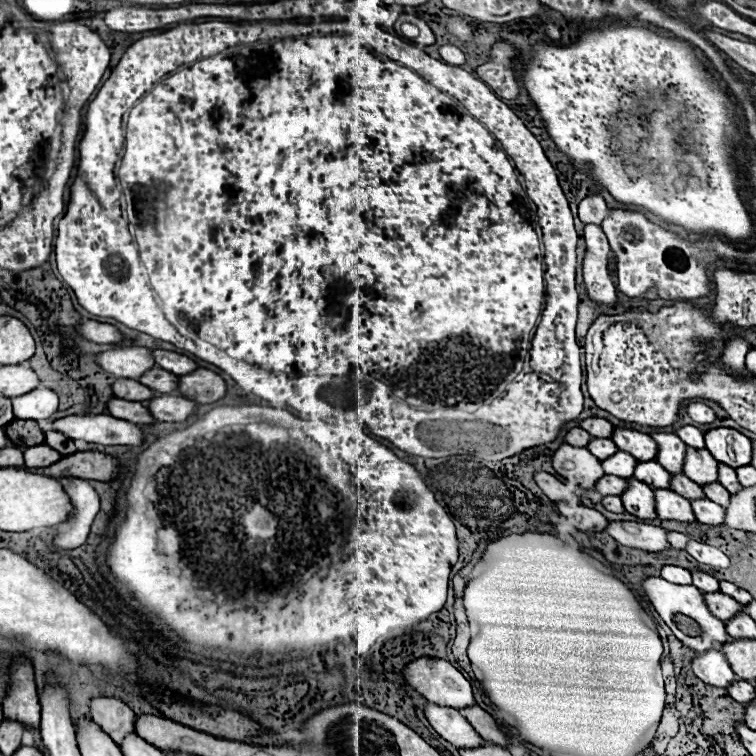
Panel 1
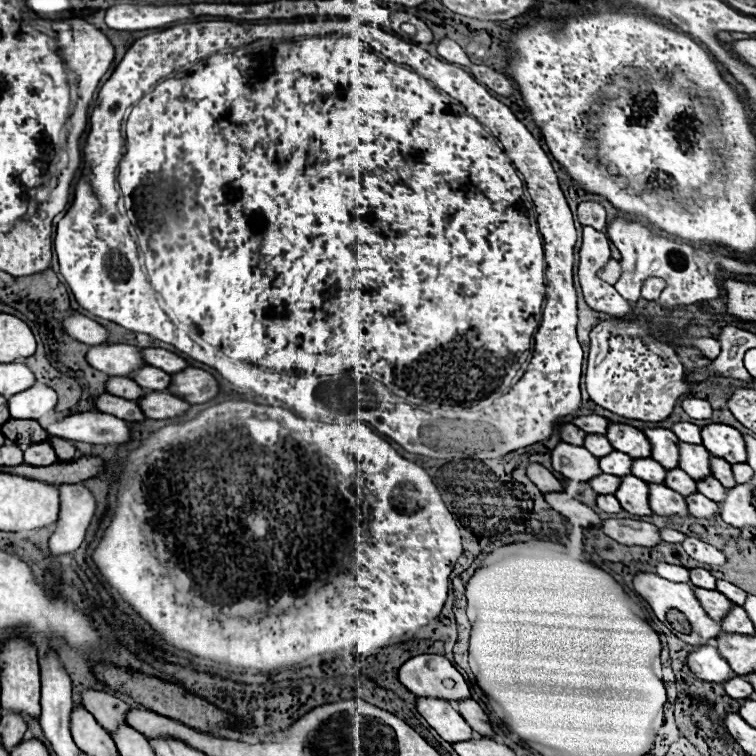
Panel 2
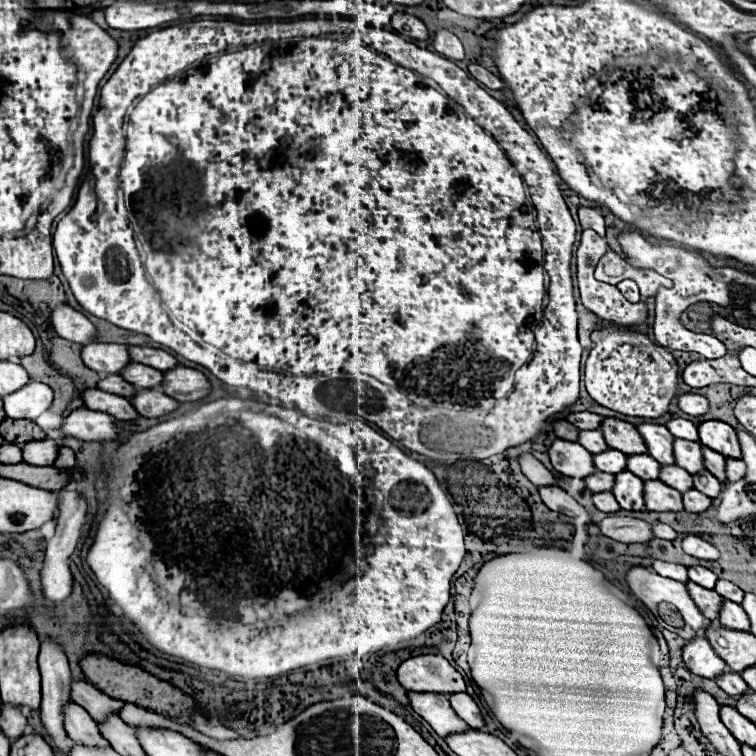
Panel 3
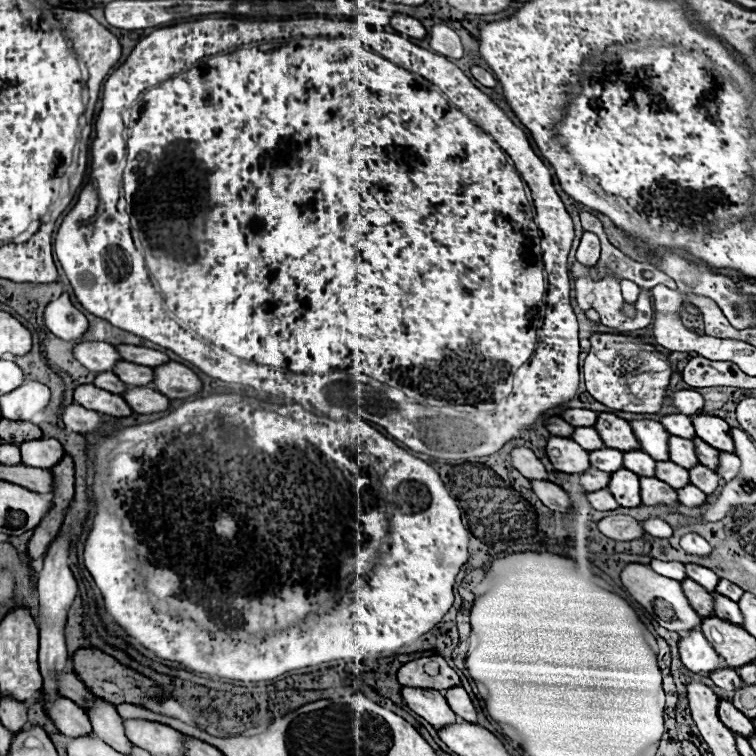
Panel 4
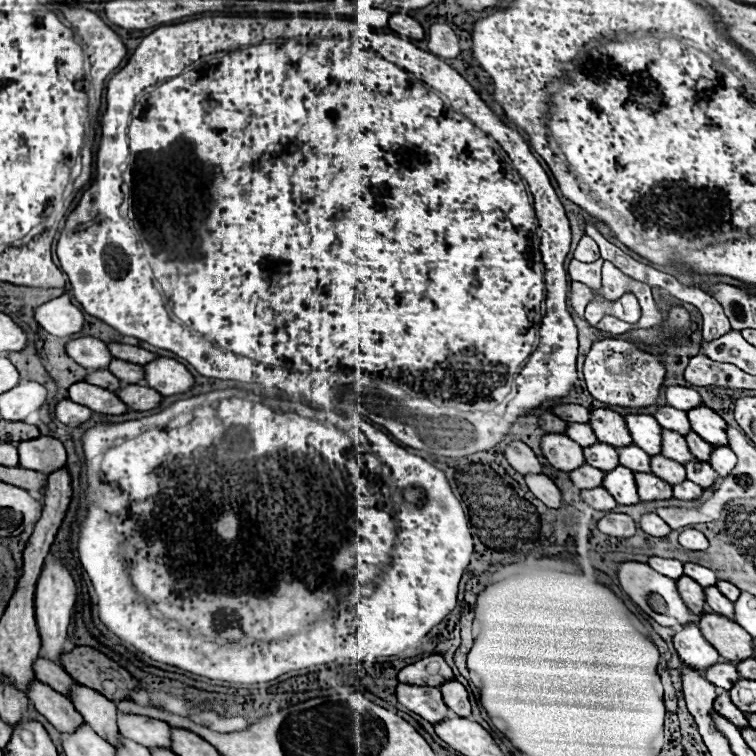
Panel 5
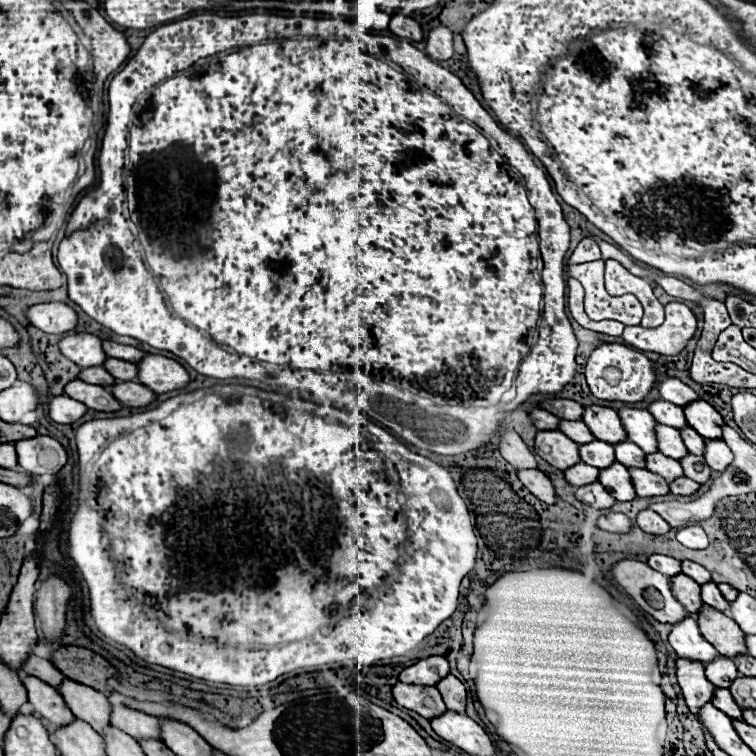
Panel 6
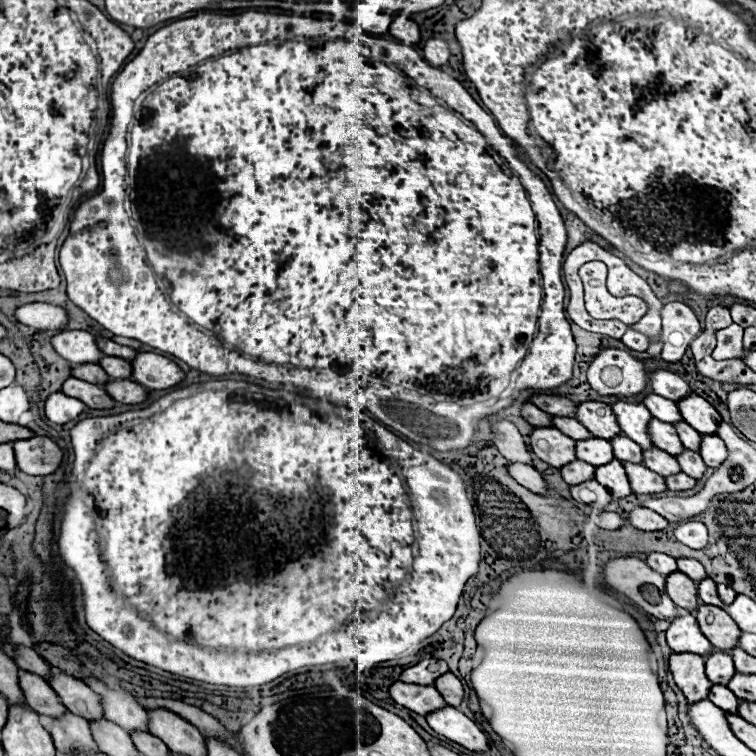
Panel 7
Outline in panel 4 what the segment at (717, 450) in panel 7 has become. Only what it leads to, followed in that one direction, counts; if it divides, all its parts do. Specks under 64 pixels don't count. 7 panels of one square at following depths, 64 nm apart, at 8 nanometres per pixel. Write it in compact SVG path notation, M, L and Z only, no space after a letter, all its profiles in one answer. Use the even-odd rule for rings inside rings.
M720 454L720 476L728 482L740 472L740 458L736 454Z

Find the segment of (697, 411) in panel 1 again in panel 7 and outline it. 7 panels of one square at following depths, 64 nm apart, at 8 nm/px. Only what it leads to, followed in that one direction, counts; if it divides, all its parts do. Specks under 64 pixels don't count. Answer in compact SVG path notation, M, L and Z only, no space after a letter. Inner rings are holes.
M668 370L652 372L650 374L650 384L652 384L654 394L664 396L672 402L680 402L680 398L688 398L690 392L692 392L690 386L678 374L672 374Z

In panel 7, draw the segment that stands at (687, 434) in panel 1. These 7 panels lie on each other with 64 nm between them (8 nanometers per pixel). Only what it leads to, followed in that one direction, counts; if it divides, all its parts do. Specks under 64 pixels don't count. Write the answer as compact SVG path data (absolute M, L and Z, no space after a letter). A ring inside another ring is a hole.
M650 394L644 398L644 406L650 410L650 414L654 418L658 418L660 422L668 422L668 424L678 424L682 420L682 414L676 406L676 402L660 398L656 394Z

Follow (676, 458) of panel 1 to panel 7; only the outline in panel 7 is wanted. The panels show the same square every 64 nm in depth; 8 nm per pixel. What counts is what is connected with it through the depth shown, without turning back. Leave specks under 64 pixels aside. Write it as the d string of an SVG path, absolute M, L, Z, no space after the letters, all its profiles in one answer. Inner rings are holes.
M616 402L612 406L618 424L622 428L622 434L632 438L636 444L642 446L642 450L654 448L652 438L648 436L648 424L652 414L644 404L628 404L628 402Z

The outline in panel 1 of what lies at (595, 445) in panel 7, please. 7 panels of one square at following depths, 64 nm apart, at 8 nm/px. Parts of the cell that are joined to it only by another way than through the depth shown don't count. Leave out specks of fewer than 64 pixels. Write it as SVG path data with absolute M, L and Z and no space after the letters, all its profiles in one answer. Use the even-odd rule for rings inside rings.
M618 450L612 458L608 458L608 460L602 462L606 474L620 476L620 478L632 478L636 464L638 464L638 460L632 458L632 456L628 456L628 452L622 452L622 450Z

